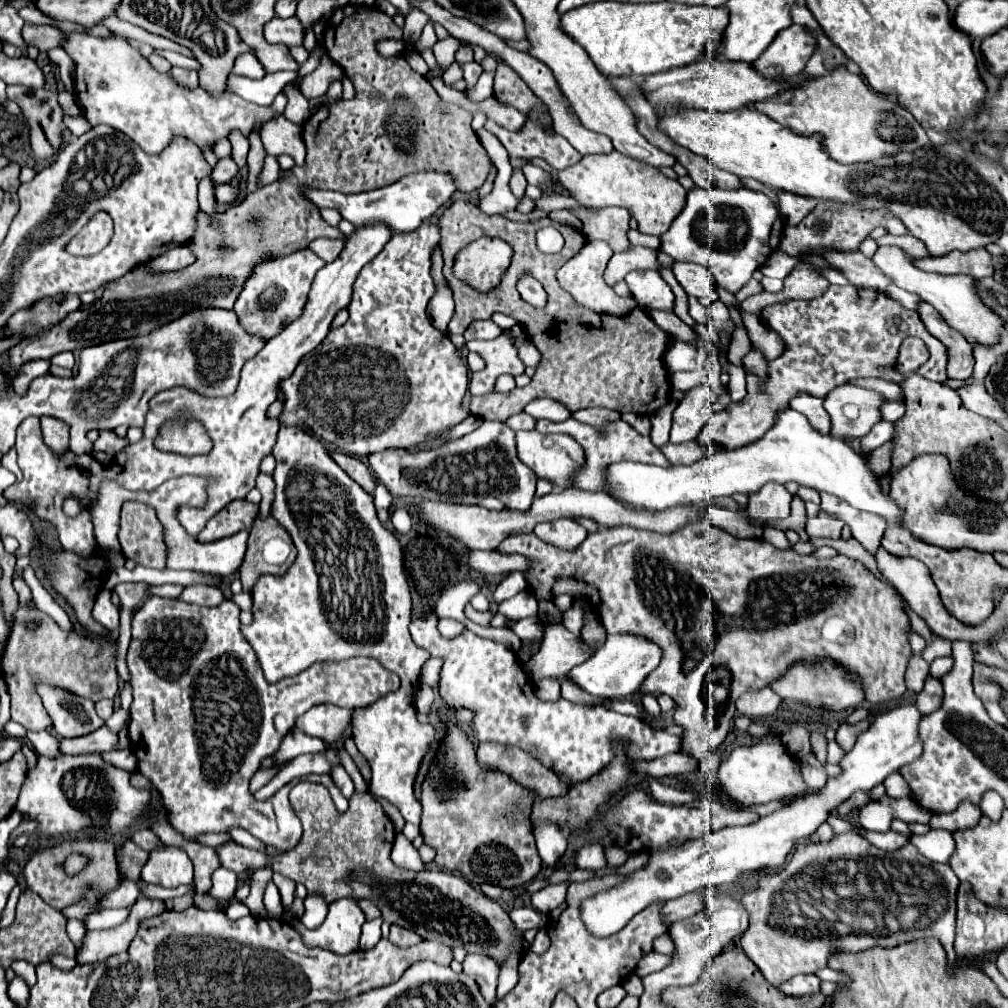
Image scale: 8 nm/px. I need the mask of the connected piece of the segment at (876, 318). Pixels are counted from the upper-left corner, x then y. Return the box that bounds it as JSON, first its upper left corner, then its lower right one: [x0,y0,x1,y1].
[698,285,946,449]

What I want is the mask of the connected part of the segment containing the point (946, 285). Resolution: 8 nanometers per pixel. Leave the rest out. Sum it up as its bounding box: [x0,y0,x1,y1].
[872,245,1004,347]

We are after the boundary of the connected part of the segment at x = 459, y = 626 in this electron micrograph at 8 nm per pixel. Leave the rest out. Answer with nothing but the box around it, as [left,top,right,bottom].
[438,619,466,637]

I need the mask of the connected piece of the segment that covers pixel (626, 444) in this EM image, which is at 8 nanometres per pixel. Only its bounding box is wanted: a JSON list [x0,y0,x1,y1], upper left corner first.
[538,417,670,491]

